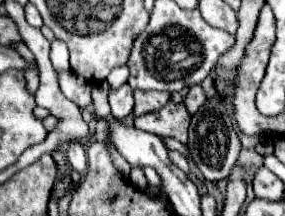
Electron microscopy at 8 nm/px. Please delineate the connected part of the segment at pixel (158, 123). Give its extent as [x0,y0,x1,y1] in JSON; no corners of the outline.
[134,101,190,143]

